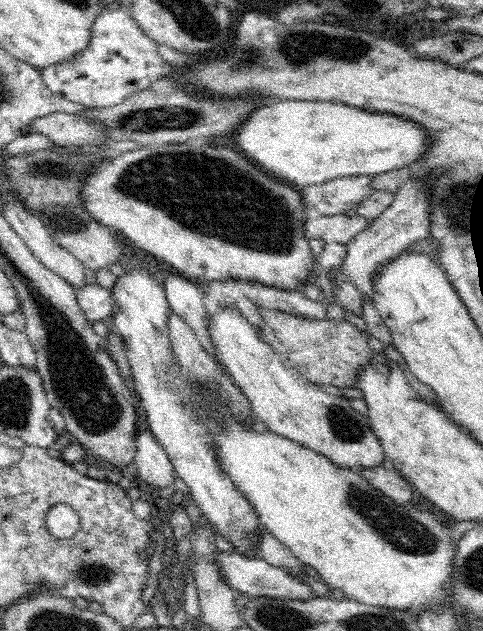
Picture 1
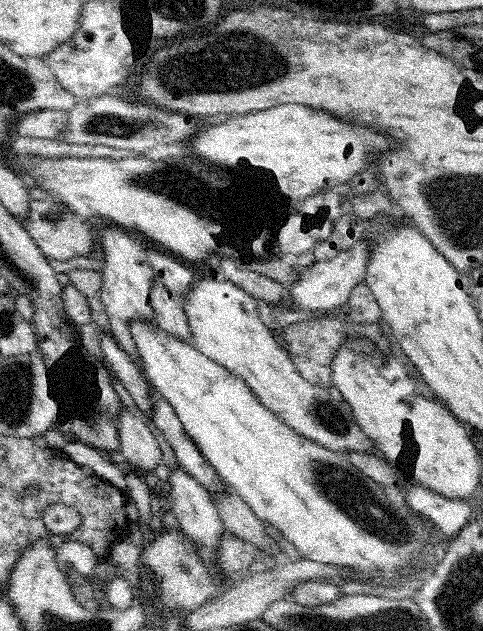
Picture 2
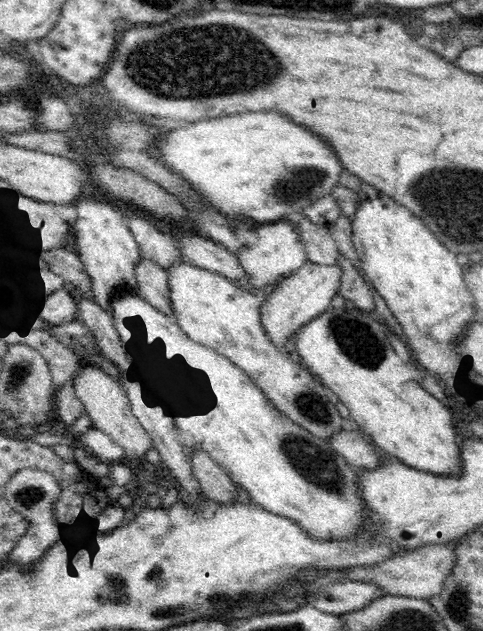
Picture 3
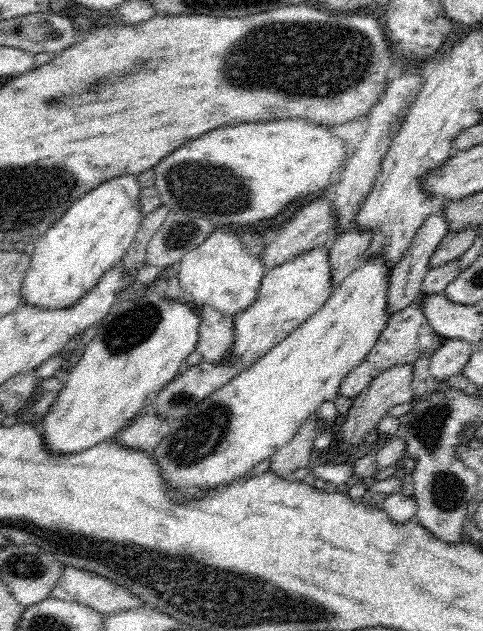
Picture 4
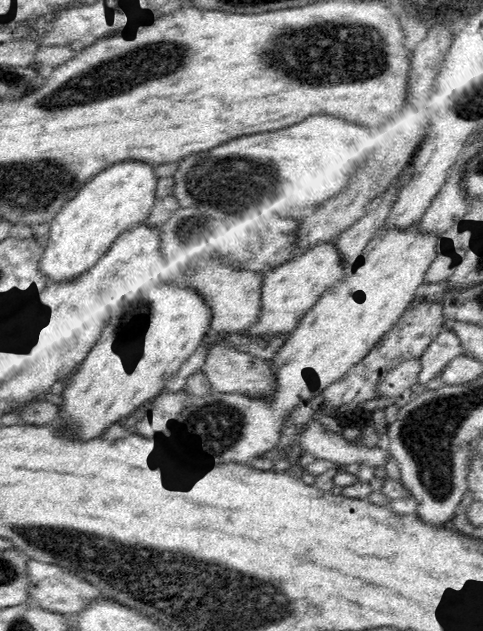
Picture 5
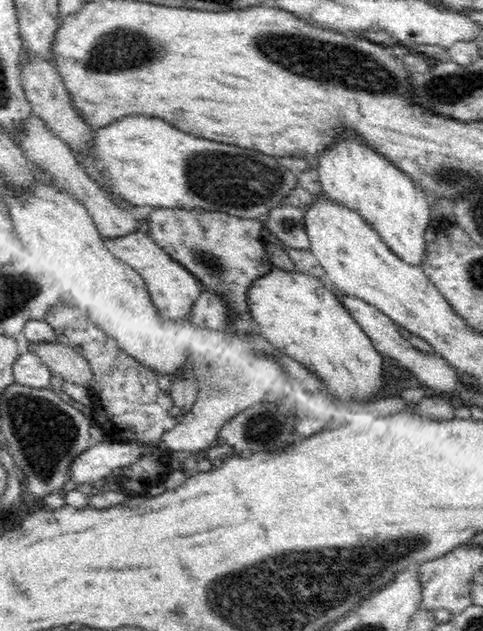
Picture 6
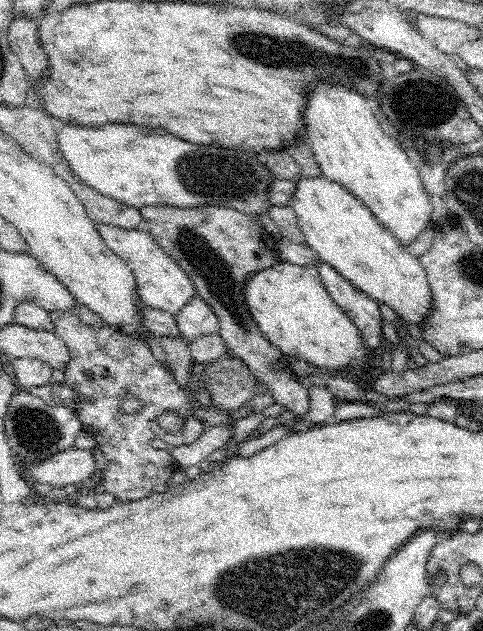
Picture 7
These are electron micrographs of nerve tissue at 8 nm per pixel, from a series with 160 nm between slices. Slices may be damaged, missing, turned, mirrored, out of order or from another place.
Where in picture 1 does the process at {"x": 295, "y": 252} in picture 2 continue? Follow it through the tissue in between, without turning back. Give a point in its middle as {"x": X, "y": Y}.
{"x": 338, "y": 228}

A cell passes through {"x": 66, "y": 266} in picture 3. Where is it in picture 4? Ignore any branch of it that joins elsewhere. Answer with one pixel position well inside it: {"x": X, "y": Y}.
{"x": 450, "y": 248}

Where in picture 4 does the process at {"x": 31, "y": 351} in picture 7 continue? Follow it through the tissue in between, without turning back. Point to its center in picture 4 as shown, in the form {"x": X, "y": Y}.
{"x": 392, "y": 387}

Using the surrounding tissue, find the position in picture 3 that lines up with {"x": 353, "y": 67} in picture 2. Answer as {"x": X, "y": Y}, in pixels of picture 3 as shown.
{"x": 353, "y": 67}

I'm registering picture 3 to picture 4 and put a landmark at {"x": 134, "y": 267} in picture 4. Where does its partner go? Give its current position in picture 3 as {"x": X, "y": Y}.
{"x": 348, "y": 267}

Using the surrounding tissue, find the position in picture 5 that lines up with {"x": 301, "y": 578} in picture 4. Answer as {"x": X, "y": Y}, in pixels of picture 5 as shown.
{"x": 296, "y": 581}

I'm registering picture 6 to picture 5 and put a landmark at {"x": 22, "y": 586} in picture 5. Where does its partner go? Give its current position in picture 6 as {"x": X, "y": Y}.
{"x": 460, "y": 586}

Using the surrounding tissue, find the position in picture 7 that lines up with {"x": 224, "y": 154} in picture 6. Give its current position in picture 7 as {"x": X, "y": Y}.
{"x": 229, "y": 157}

